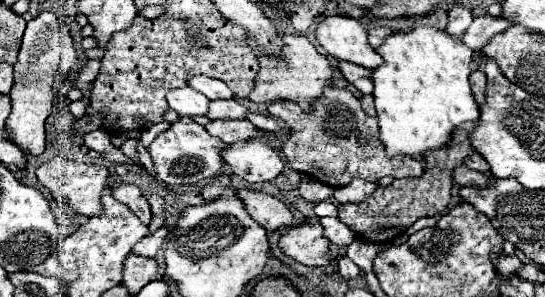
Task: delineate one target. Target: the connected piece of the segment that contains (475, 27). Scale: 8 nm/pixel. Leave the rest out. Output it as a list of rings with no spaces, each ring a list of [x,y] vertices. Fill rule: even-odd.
[[[480,16],[480,18],[474,18],[474,22],[470,24],[470,28],[466,30],[466,34],[462,36],[462,42],[474,50],[474,64],[482,64],[484,62],[484,46],[488,40],[492,40],[492,36],[500,34],[502,30],[506,30],[508,26],[512,26],[514,22],[504,18],[504,16]]]

